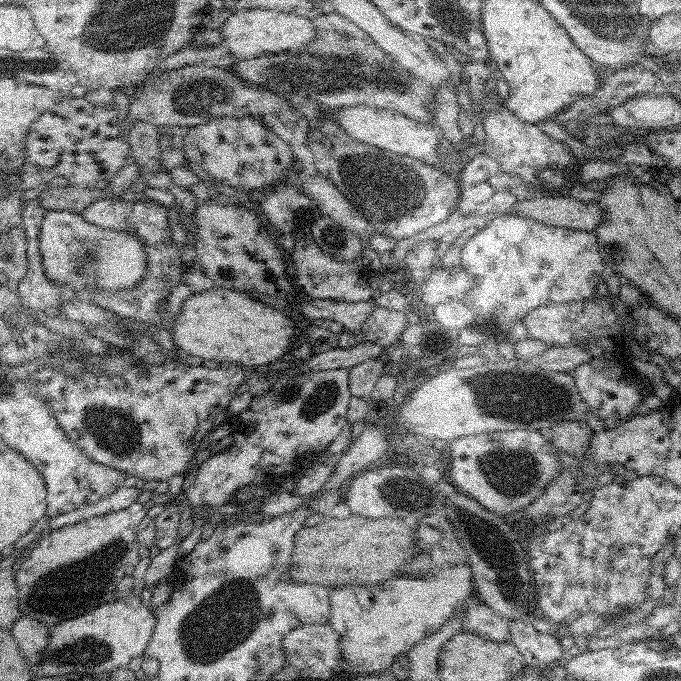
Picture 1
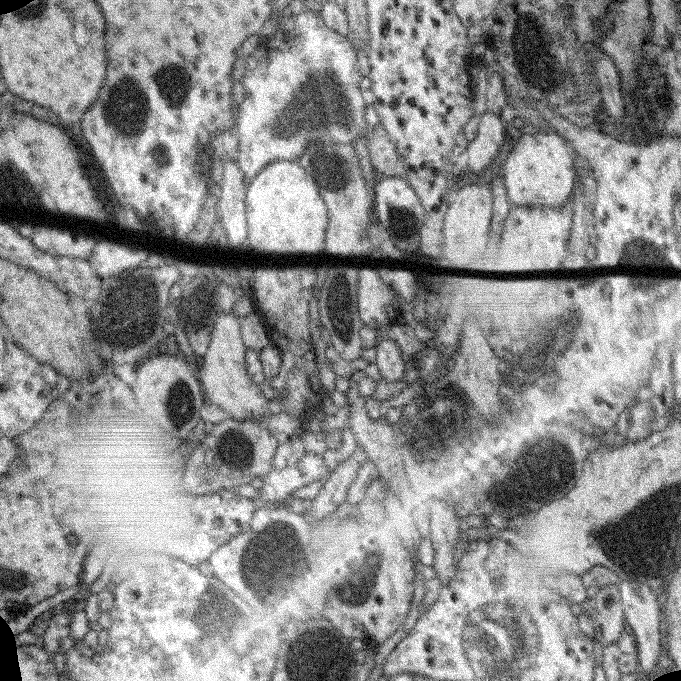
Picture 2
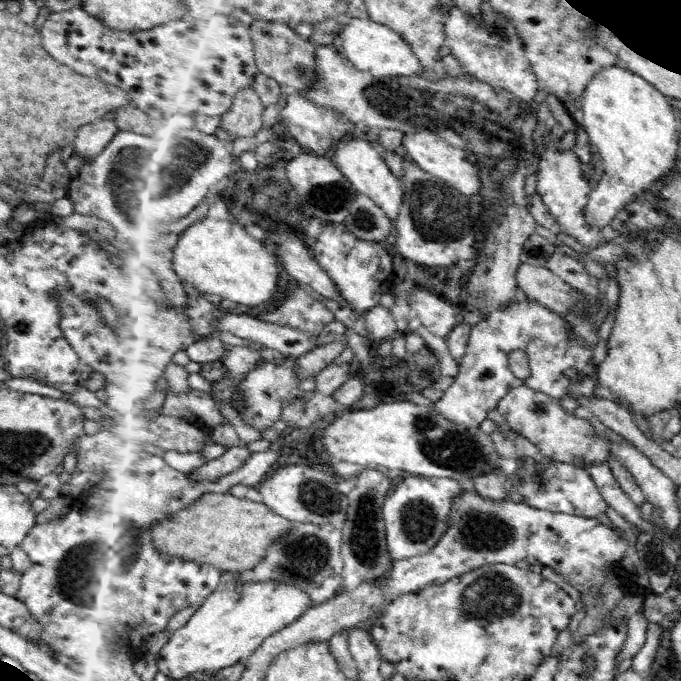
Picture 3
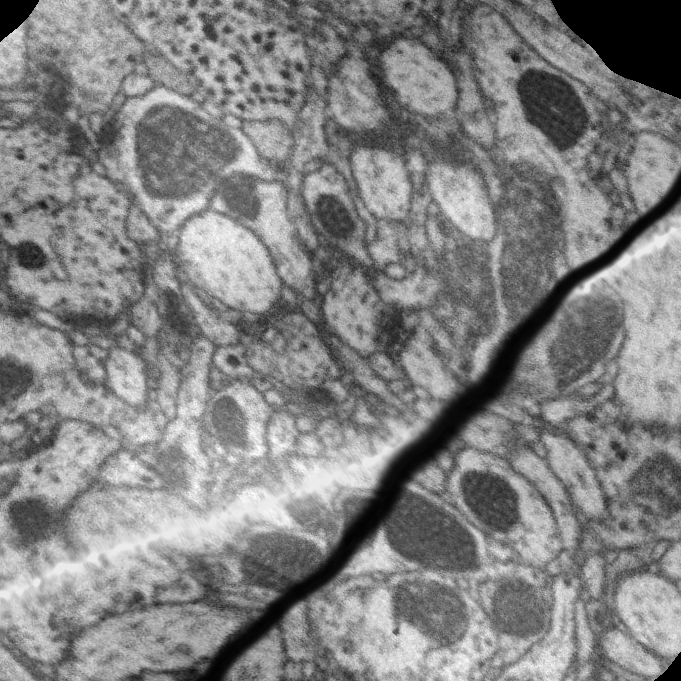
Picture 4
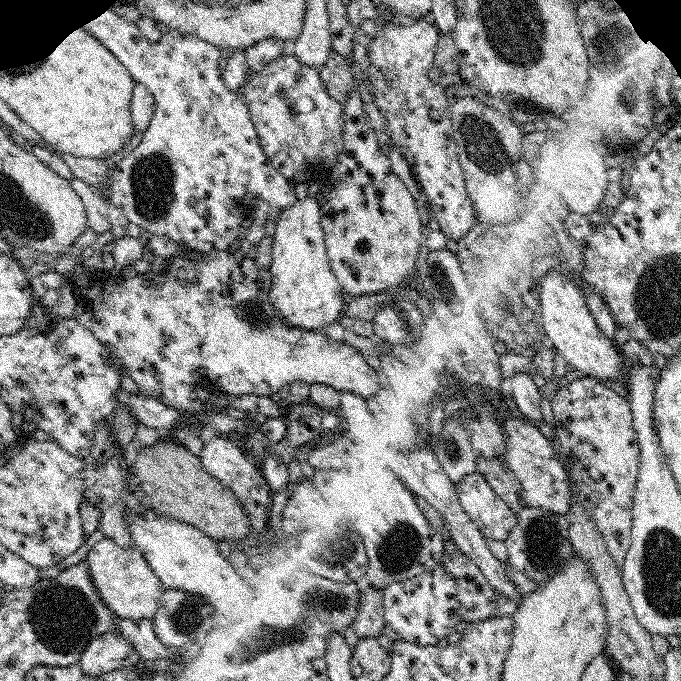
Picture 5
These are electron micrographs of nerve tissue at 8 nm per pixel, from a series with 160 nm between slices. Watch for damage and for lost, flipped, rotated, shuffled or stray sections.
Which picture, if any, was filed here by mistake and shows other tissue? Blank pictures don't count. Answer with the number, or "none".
none

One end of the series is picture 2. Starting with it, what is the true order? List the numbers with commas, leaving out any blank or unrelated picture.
2, 4, 3, 1, 5

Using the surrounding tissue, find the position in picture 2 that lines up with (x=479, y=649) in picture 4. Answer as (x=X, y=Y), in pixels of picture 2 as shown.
(x=261, y=677)

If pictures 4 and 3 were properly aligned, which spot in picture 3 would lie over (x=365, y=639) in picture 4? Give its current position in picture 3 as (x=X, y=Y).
(x=421, y=647)

